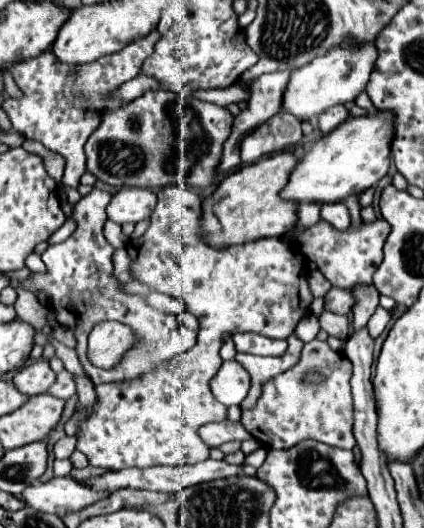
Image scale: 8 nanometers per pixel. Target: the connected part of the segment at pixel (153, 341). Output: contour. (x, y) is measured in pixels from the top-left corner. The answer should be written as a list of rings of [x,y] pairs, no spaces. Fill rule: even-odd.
[[[94,189],[90,195],[82,197],[74,209],[74,221],[78,223],[76,233],[72,233],[72,237],[68,237],[62,243],[50,245],[42,253],[42,261],[46,265],[44,273],[30,273],[28,279],[20,281],[20,285],[30,293],[34,295],[44,293],[56,313],[56,321],[62,327],[68,327],[74,331],[78,359],[86,371],[86,377],[94,385],[142,377],[154,371],[164,361],[170,361],[176,355],[192,349],[196,343],[196,331],[186,329],[184,323],[176,315],[162,313],[150,307],[142,295],[126,293],[122,289],[122,283],[114,277],[112,255],[116,249],[106,241],[102,233],[104,223],[108,219],[106,205],[110,203],[110,197],[112,197],[110,193],[100,191],[100,189]],[[108,319],[128,325],[138,339],[134,347],[124,353],[118,365],[114,365],[112,369],[100,369],[92,365],[90,359],[86,359],[86,343],[88,343],[86,339],[96,323],[108,321]]]

